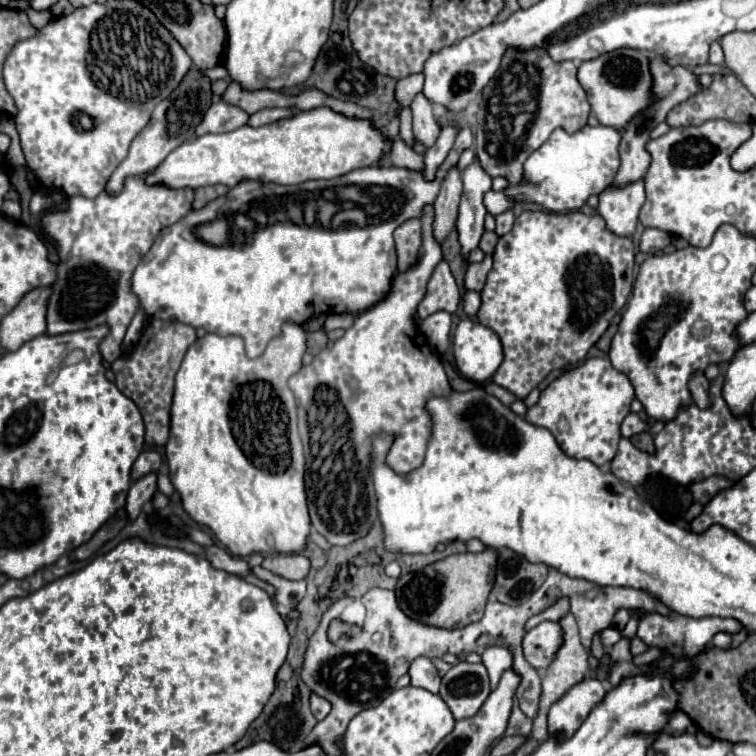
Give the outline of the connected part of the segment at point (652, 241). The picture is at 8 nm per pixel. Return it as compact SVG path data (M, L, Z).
M645 228L639 248L641 248L641 252L655 254L655 252L661 252L669 244L671 244L671 234L657 230L657 228Z

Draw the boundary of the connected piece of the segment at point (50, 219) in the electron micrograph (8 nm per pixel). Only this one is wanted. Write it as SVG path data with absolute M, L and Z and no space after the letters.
M131 176L125 180L125 186L119 194L109 194L107 190L103 190L97 198L73 196L69 198L65 210L59 208L45 210L41 214L41 226L43 232L57 244L57 254L59 254L57 280L51 284L53 292L47 300L47 334L57 336L105 324L109 326L109 334L99 344L99 350L107 362L117 360L121 356L121 344L127 326L135 316L135 312L139 310L139 300L131 292L131 274L135 266L141 262L143 254L151 248L155 236L163 228L183 218L191 210L191 202L193 202L191 188L171 190L165 186L147 186L143 176Z

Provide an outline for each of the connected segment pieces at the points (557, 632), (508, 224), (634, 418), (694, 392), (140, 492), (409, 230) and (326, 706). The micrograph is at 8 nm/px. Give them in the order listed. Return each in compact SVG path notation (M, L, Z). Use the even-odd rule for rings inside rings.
M541 622L523 636L525 660L535 670L545 670L563 644L563 632L559 622Z
M507 210L507 212L499 214L495 220L497 220L497 228L495 228L495 234L497 234L497 236L503 236L503 234L507 234L507 232L513 228L513 222L515 222L515 214L513 214L511 210Z
M629 412L629 416L625 416L625 420L621 422L621 436L625 438L631 438L633 434L639 434L643 430L649 430L649 426L641 422L641 418L635 412Z
M703 372L693 374L693 378L689 380L689 392L693 396L693 402L699 408L707 408L709 406L709 396L707 396L707 388L709 388L709 380L705 378Z
M149 472L131 484L129 496L127 496L129 520L135 520L139 516L143 504L153 498L155 490L157 490L157 472Z
M411 218L405 220L395 232L395 248L397 248L397 258L399 258L399 270L405 272L409 266L417 262L417 252L421 248L421 220Z
M315 694L311 696L311 712L313 712L313 716L317 720L323 720L329 714L329 710L331 710L331 704L327 700L323 700L323 698L315 696Z

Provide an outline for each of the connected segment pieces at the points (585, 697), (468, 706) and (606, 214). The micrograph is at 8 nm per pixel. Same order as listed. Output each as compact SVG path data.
M583 678L581 682L573 684L549 710L549 732L561 732L563 736L571 736L585 716L597 706L607 688L597 678Z
M457 662L441 678L439 696L449 706L455 720L471 718L489 696L489 676L483 664Z
M643 180L625 188L607 188L599 194L599 216L615 236L633 236L639 220L639 210L645 202Z

